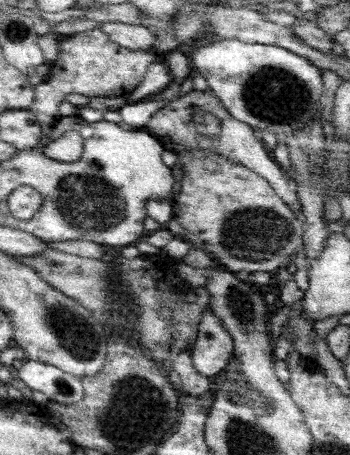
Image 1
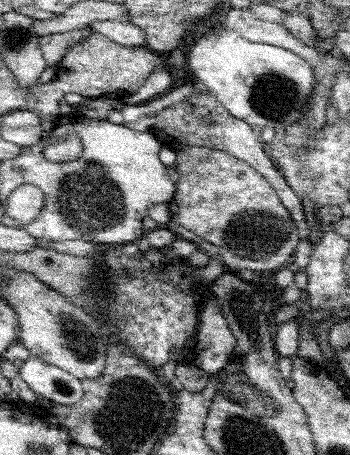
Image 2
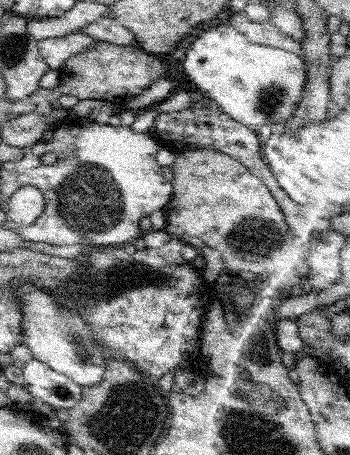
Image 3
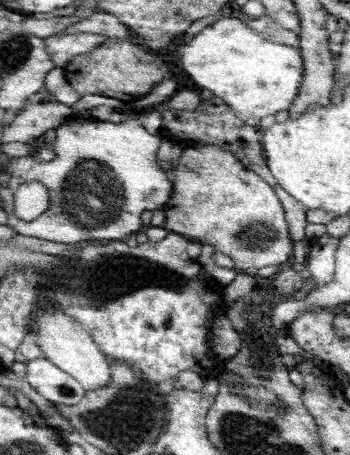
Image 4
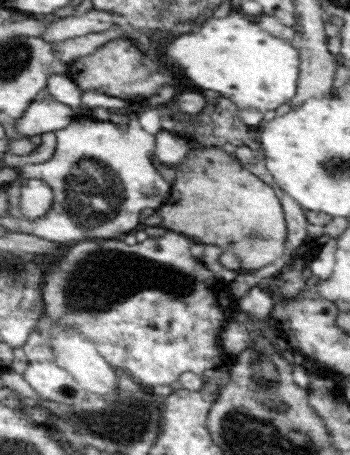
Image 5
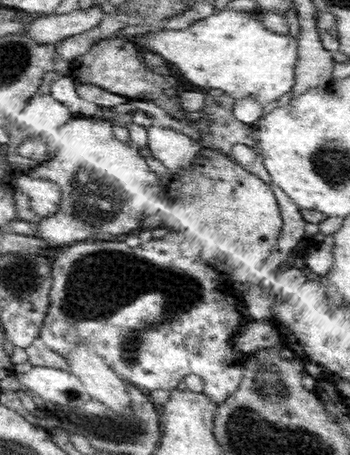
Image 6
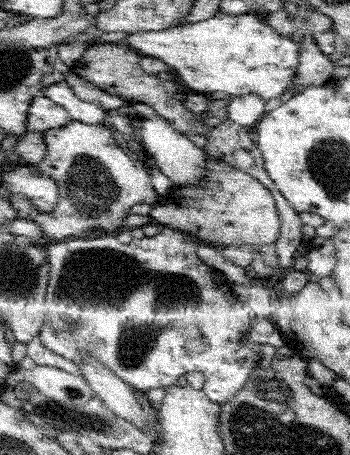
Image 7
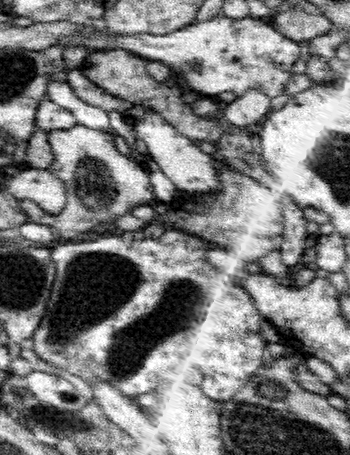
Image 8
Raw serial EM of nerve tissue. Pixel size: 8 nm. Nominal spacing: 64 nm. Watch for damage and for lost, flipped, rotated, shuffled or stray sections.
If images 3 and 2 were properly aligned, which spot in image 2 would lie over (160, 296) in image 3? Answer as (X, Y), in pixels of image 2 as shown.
(162, 293)

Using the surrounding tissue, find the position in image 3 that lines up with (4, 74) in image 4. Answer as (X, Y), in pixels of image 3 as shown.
(2, 77)

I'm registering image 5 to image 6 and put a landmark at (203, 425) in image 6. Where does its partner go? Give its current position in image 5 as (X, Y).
(200, 423)

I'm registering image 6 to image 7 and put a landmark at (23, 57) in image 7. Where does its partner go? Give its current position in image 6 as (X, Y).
(24, 55)

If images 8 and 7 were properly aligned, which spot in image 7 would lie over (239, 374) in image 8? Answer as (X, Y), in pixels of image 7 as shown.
(241, 378)

